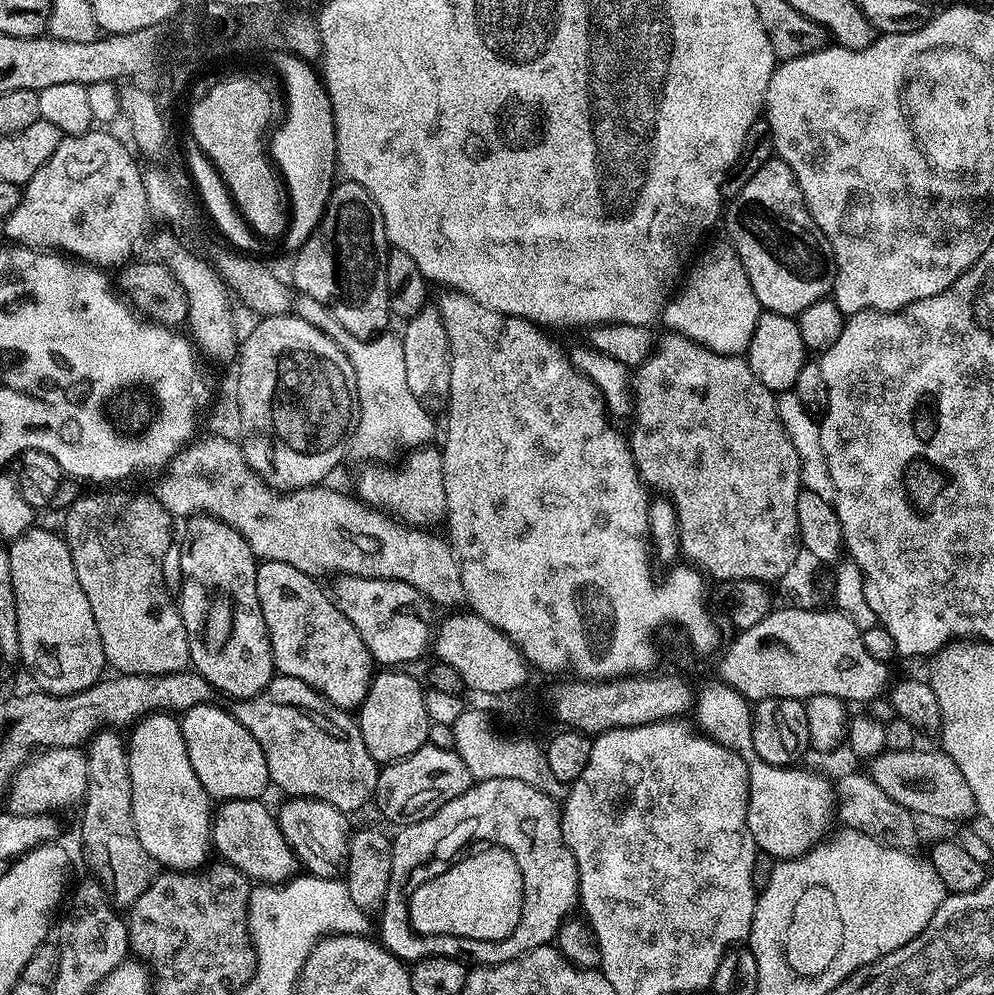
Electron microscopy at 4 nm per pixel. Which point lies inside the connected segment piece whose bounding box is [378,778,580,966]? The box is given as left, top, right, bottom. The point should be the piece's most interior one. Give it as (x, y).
(503, 811)

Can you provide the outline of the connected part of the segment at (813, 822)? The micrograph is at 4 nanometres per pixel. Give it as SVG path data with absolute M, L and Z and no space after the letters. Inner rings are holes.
M766 761L756 764L756 768L748 768L746 826L763 855L777 861L800 856L829 831L828 819L833 816L834 794L822 777L803 772L800 766L783 768Z

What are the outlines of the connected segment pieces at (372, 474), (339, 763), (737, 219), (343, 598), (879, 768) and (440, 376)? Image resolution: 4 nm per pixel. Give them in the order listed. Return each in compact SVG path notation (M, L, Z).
M425 446L403 457L401 468L370 466L360 478L359 499L393 518L399 518L412 526L432 526L435 520L446 516L446 490L442 486L442 452L439 447Z
M273 675L272 681L262 691L244 700L236 700L230 711L235 720L242 722L242 726L254 734L254 742L262 746L269 781L288 792L284 794L289 797L309 796L330 802L330 806L349 814L355 814L367 800L369 803L375 797L380 768L370 750L366 750L366 742L362 742L357 717L351 711L334 706L306 682L289 676Z
M773 158L768 160L733 200L727 201L726 211L722 216L722 228L728 231L727 243L731 244L742 266L746 270L746 278L750 278L750 286L754 290L754 298L758 298L761 309L765 312L777 312L793 318L800 315L806 306L825 299L831 293L836 281L836 257L832 255L832 247L822 234L818 222L804 205L804 195L785 160Z
M337 575L330 587L330 595L336 601L338 610L350 618L350 622L358 630L362 642L366 642L366 650L370 650L373 661L380 666L408 666L424 651L430 648L430 628L428 632L429 605L414 586L406 586L406 582L397 580L379 580L378 578L362 578L361 576Z
M885 750L871 761L870 775L894 802L904 806L906 810L918 814L931 814L935 817L950 819L955 822L968 820L977 815L974 790L970 790L970 782L962 778L962 770L952 761L951 755L943 750L937 752L893 752Z
M426 306L418 314L407 317L408 324L402 331L402 354L406 358L406 386L410 386L410 394L418 398L418 402L428 412L443 413L448 407L450 398L450 346L446 338L446 326L440 321L440 310L436 306Z

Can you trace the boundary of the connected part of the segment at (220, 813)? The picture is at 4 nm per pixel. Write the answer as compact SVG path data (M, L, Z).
M226 800L215 809L212 817L212 847L218 853L221 861L233 864L239 872L243 872L249 881L259 882L261 885L282 884L293 879L298 868L298 861L292 847L286 842L282 834L277 817L259 800Z

